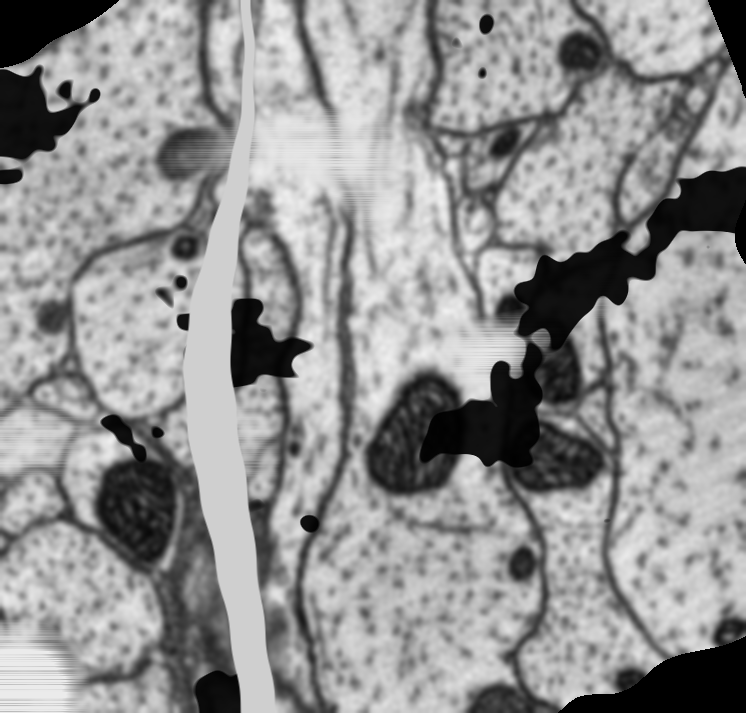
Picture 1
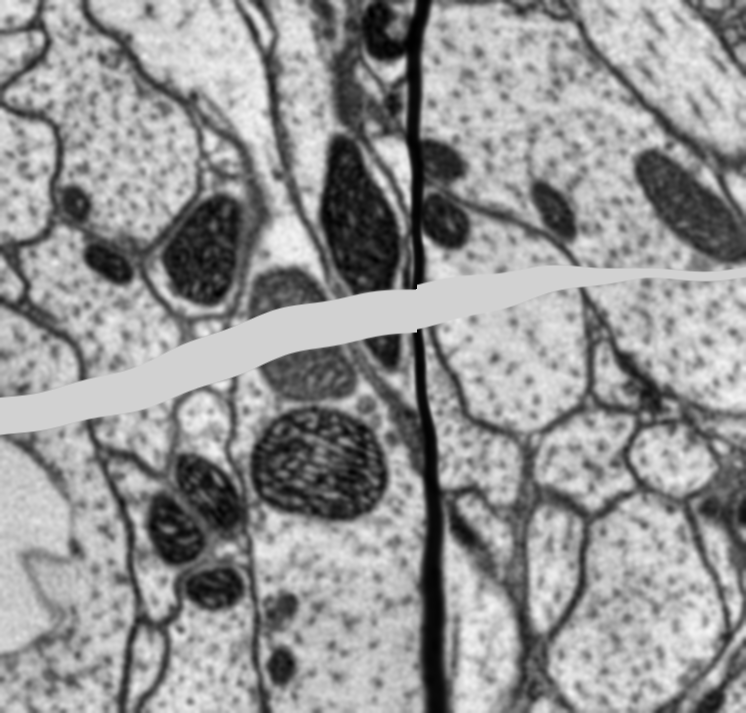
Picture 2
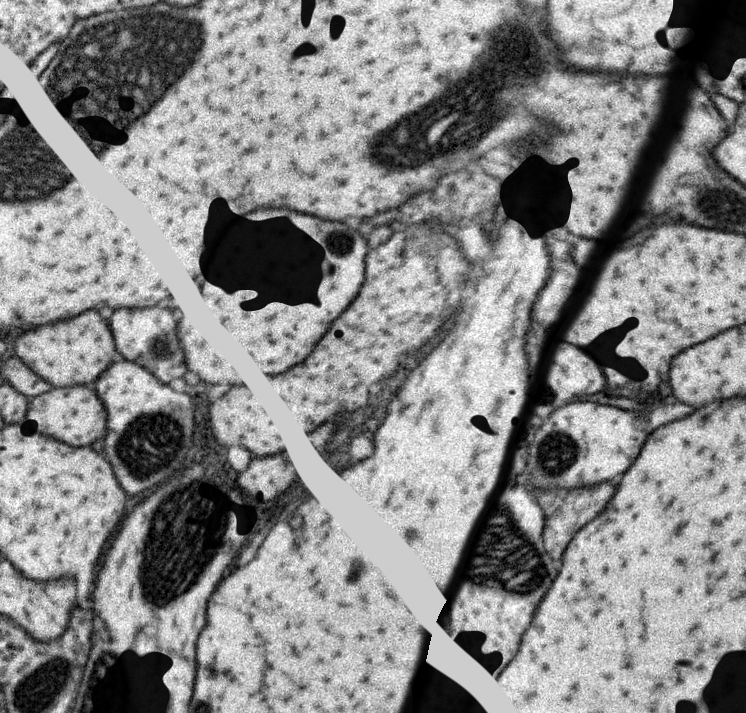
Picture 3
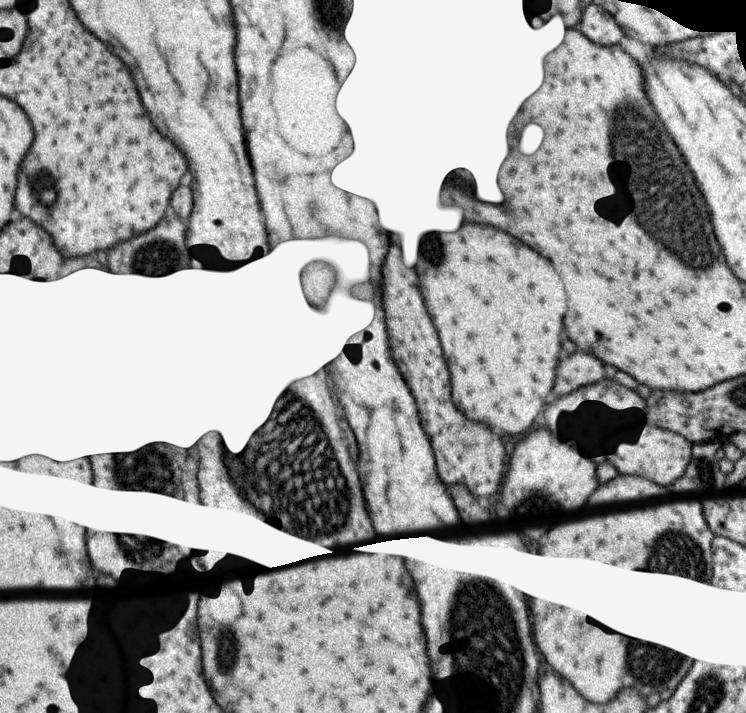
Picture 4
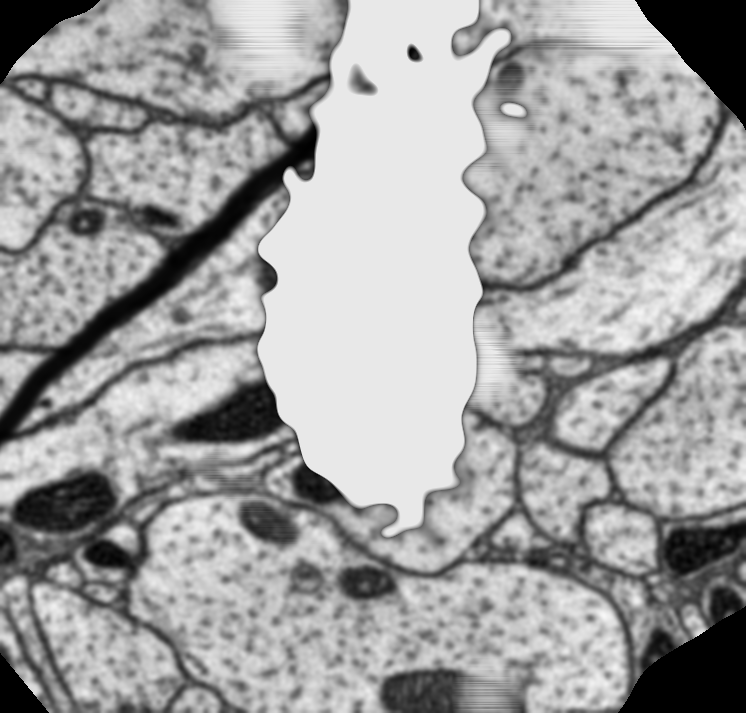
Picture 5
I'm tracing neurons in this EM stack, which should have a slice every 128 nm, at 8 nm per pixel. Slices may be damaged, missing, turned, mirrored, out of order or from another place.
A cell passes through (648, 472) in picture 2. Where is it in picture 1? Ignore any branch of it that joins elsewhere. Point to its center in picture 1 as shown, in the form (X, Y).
(36, 495)

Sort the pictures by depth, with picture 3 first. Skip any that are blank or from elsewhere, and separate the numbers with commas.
3, 1, 4, 5, 2

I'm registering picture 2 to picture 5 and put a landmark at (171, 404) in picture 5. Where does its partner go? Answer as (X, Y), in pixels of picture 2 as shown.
(311, 154)

